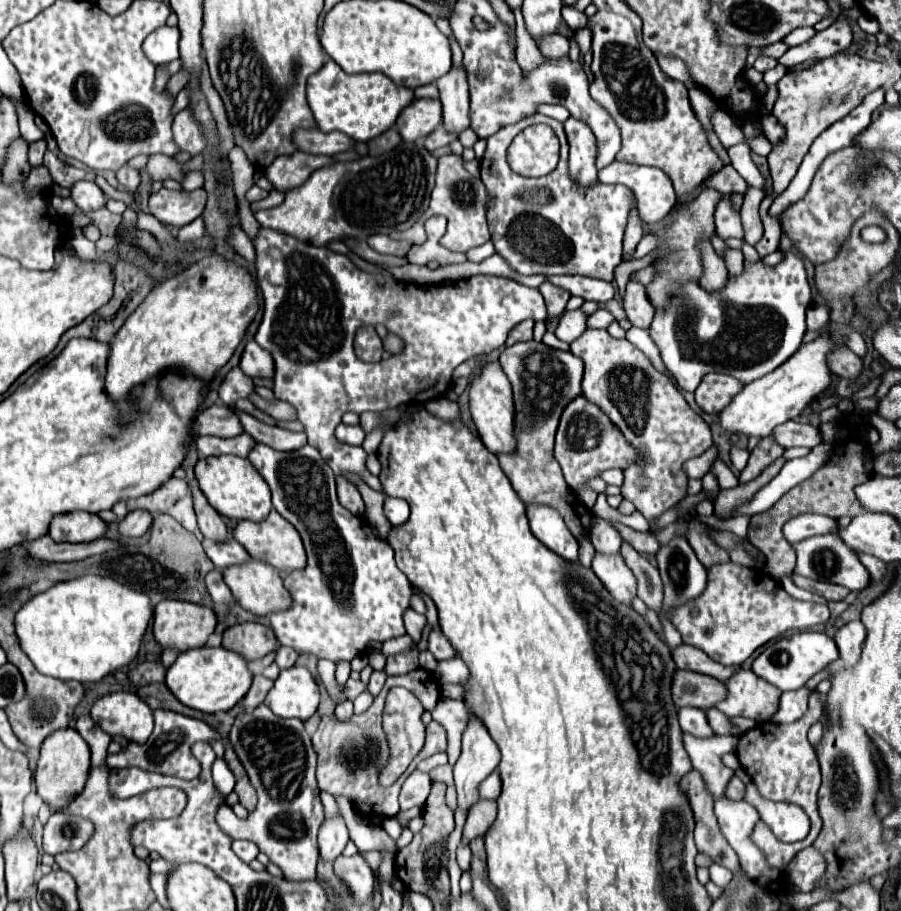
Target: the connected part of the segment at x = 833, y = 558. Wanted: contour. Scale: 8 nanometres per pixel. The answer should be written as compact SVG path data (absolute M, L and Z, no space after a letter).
M815 535L809 539L803 539L799 543L793 545L795 553L797 553L797 565L795 565L795 573L809 577L809 579L817 579L817 581L827 581L827 583L837 583L847 587L849 591L863 591L871 577L869 571L863 567L863 563L859 561L857 553L851 551L837 535Z

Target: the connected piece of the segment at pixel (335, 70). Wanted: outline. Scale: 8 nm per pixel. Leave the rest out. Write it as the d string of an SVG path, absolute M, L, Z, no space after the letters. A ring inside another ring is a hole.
M327 61L321 71L307 81L307 101L321 131L341 131L355 141L369 141L391 129L401 111L415 99L409 87L395 85L381 73L347 75L335 61Z

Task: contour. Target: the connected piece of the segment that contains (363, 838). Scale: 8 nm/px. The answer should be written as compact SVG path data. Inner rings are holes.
M337 797L337 803L341 807L341 813L343 813L343 819L347 823L347 829L349 829L349 837L351 841L357 845L359 851L390 851L396 853L398 850L395 840L392 840L387 835L383 827L369 827L367 823L361 823L357 821L355 817L355 811L351 809L351 805L347 803L345 797Z

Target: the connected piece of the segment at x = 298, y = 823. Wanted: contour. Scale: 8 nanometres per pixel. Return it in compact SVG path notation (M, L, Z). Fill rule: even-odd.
M267 705L237 715L231 727L231 743L241 759L253 787L257 789L259 803L247 819L239 819L229 805L217 811L217 823L233 839L253 841L279 869L287 881L313 881L319 861L317 833L325 821L323 803L315 779L317 753L303 727L303 721L277 717Z

